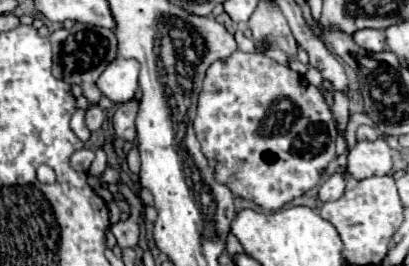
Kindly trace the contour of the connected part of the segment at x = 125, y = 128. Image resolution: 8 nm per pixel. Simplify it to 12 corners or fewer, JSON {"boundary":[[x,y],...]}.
{"boundary":[[140,103],[118,105],[112,117],[114,131],[124,141],[136,139]]}

